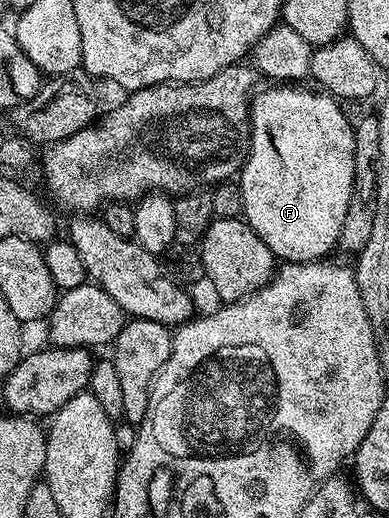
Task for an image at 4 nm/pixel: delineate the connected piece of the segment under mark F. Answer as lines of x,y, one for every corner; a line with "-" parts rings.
276,83
271,86
273,89
261,88
259,92
251,98
250,101
250,140
248,142
248,156
244,158
244,165
241,167
238,174
238,184
240,186
240,194
242,195
242,203
244,204
244,212
242,214
243,220
247,221
248,226
254,230
262,239
262,243
266,243
266,247
270,247
270,251
279,259
281,262
287,263
289,261
318,261
329,256
328,252
333,248
337,248
340,240
340,232
342,231
342,219
346,219
346,207
350,207
350,191
352,190
352,184
354,183
354,131
352,130
353,122
348,121
348,117
344,114
345,106
341,104
337,98
323,92
315,91
311,93
308,89
300,89
304,87
297,87
292,83

